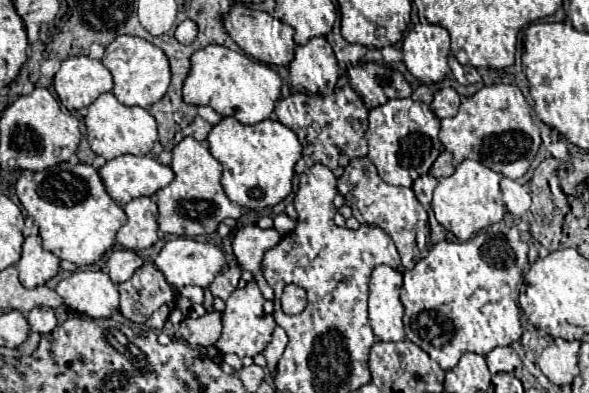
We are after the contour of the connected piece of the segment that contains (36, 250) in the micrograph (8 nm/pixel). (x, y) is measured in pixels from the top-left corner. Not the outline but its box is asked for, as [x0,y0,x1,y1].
[16,236,60,288]

